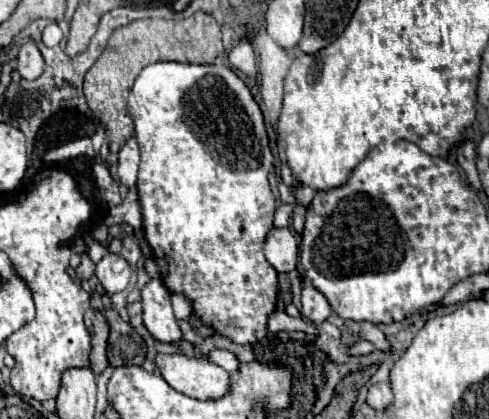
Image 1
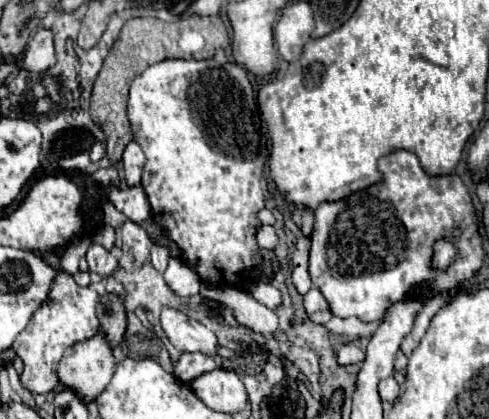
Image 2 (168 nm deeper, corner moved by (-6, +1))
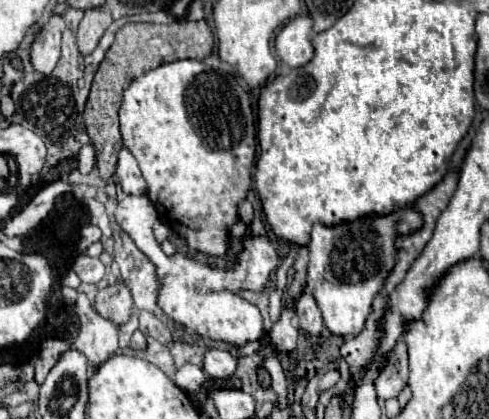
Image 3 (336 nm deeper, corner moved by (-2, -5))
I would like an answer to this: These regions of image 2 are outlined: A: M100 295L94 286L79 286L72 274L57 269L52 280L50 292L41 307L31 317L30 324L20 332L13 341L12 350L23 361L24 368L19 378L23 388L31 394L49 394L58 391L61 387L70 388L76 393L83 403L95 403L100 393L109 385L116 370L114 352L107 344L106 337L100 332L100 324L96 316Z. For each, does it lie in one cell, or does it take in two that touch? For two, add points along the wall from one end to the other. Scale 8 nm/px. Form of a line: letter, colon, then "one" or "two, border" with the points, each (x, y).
A: two, border (99, 332), (72, 344), (62, 354), (55, 368), (55, 375), (61, 386)

